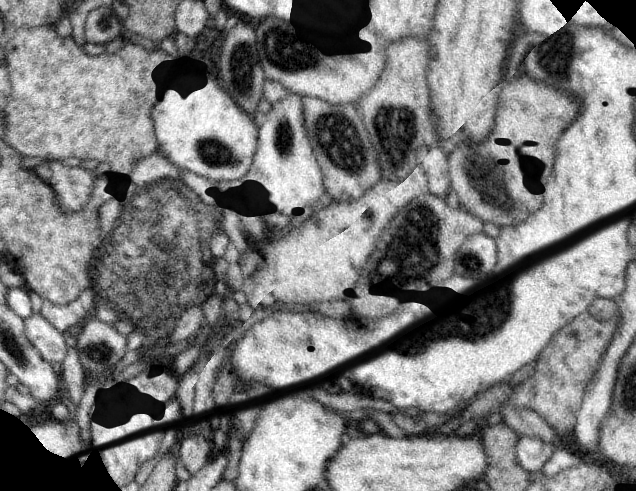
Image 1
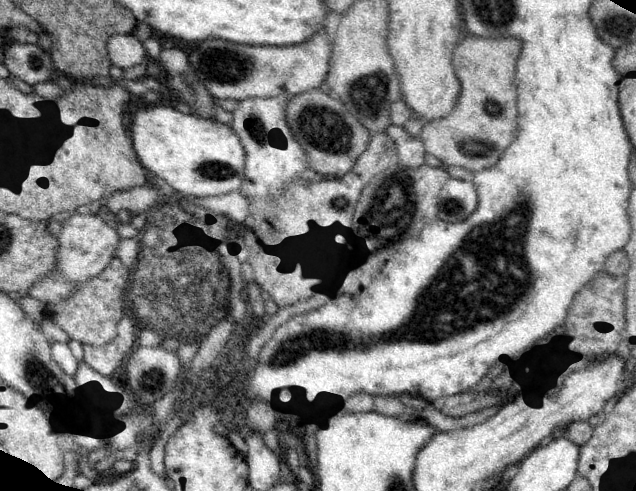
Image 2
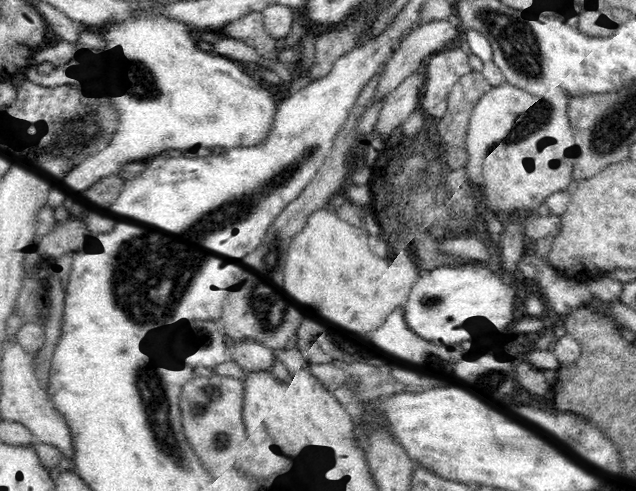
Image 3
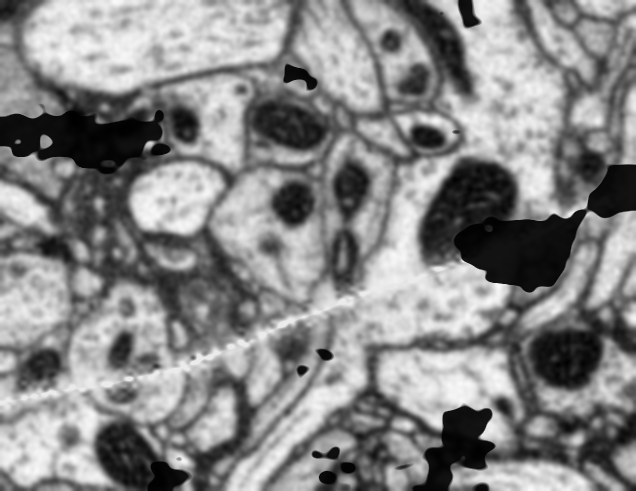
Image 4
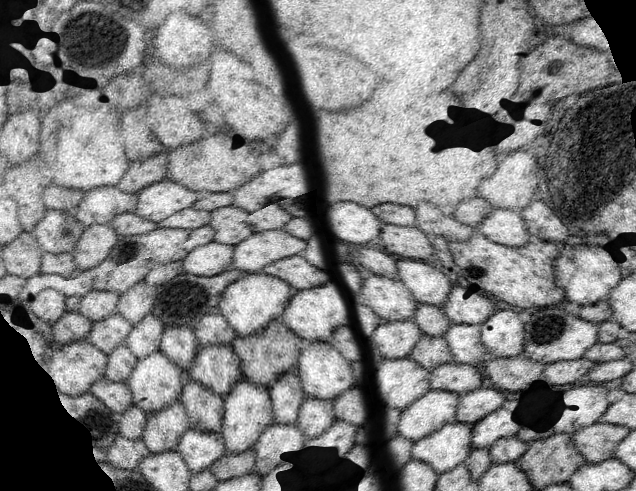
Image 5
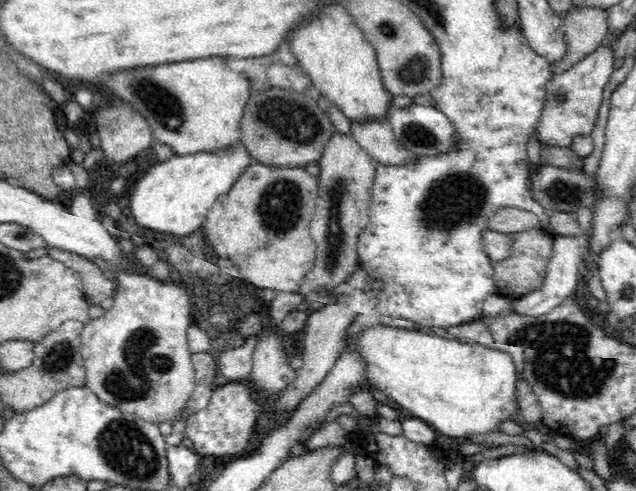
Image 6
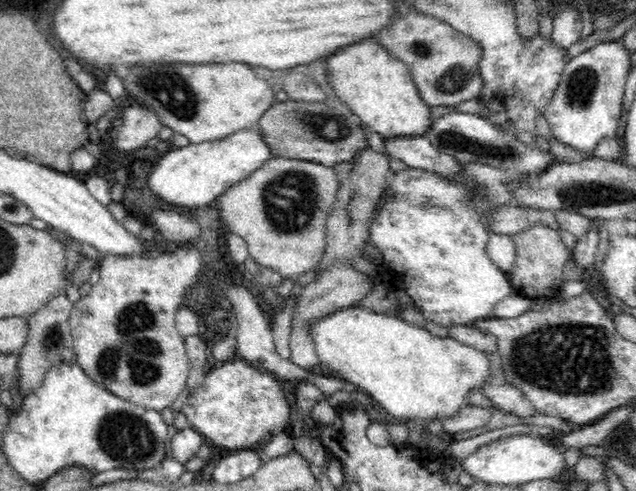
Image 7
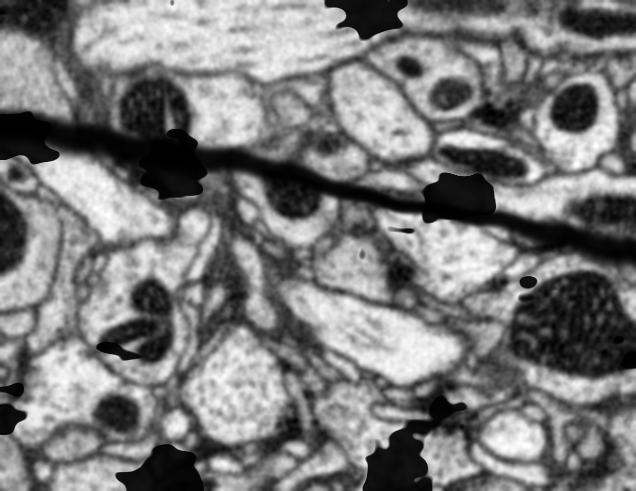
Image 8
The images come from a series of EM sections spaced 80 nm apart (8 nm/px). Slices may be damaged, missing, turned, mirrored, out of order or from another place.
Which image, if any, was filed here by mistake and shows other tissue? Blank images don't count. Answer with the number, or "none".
5

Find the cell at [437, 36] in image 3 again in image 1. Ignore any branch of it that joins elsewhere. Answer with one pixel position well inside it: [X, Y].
[49, 344]

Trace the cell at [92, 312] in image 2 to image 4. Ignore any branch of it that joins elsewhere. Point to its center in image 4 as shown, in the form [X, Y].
[199, 389]

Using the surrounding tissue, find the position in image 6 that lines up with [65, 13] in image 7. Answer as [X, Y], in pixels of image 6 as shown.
[29, 5]

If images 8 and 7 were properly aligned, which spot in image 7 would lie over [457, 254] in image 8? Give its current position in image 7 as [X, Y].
[453, 268]

